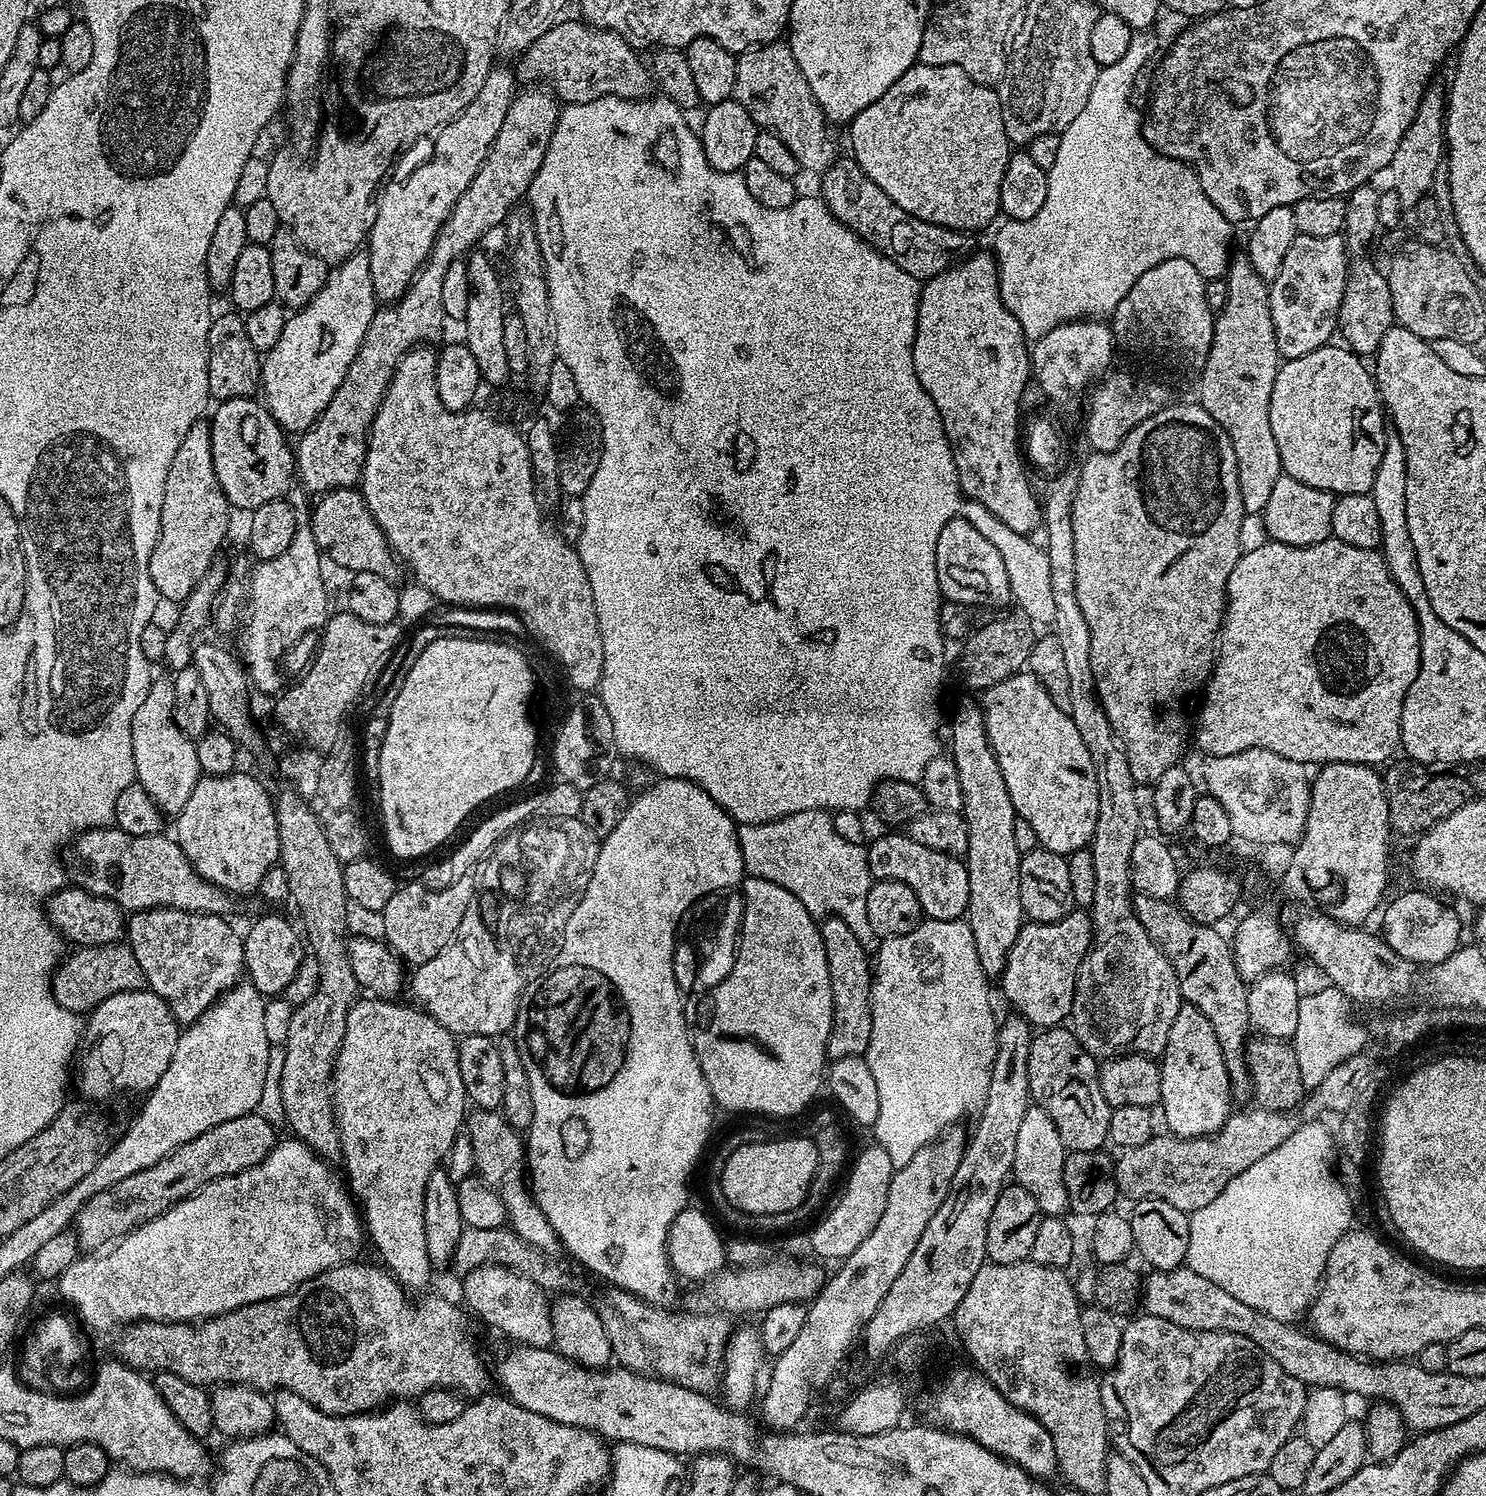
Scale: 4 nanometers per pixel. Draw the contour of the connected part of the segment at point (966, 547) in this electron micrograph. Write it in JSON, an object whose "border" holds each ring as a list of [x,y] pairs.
{"border":[[[961,517],[946,522],[936,534],[936,565],[940,594],[944,600],[978,604],[989,610],[1004,608],[1012,600],[1010,580],[997,547],[982,538],[974,526]]]}

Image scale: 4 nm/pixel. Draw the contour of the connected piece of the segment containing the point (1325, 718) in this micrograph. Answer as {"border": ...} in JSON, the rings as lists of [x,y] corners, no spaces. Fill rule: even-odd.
{"border":[[[1329,538],[1329,539],[1327,539],[1327,540],[1323,540],[1323,541],[1322,541],[1322,542],[1318,542],[1318,543],[1317,543],[1317,544],[1315,544],[1315,545],[1314,545],[1314,546],[1306,546],[1306,547],[1305,547],[1305,548],[1303,548],[1303,547],[1302,547],[1302,546],[1286,546],[1286,545],[1285,545],[1285,544],[1283,544],[1283,543],[1282,543],[1282,542],[1278,542],[1278,541],[1277,541],[1277,540],[1268,540],[1268,542],[1267,542],[1267,543],[1266,543],[1266,544],[1264,544],[1264,545],[1262,545],[1262,546],[1260,546],[1260,547],[1258,547],[1258,550],[1250,550],[1250,551],[1249,551],[1249,552],[1244,552],[1244,553],[1243,553],[1243,555],[1241,555],[1241,558],[1240,558],[1240,561],[1239,561],[1239,562],[1237,562],[1237,564],[1236,564],[1236,565],[1235,565],[1235,566],[1234,566],[1234,570],[1230,570],[1230,578],[1229,578],[1229,579],[1228,579],[1228,602],[1227,602],[1227,605],[1226,605],[1226,611],[1225,611],[1225,613],[1224,613],[1224,623],[1223,623],[1223,624],[1221,624],[1221,625],[1220,625],[1220,634],[1219,634],[1219,637],[1218,637],[1218,655],[1217,655],[1217,657],[1216,657],[1216,659],[1215,659],[1215,661],[1214,661],[1214,663],[1213,663],[1213,665],[1212,665],[1212,674],[1211,674],[1211,676],[1209,676],[1209,677],[1208,677],[1208,683],[1207,683],[1207,685],[1206,685],[1206,687],[1205,687],[1205,688],[1204,688],[1204,689],[1203,689],[1203,692],[1202,692],[1202,697],[1203,697],[1203,696],[1204,696],[1204,701],[1202,701],[1202,702],[1201,702],[1201,704],[1200,704],[1200,713],[1198,713],[1198,714],[1197,714],[1197,716],[1196,716],[1196,720],[1195,720],[1195,716],[1194,716],[1194,744],[1197,744],[1197,746],[1198,746],[1198,747],[1200,747],[1200,748],[1201,748],[1201,750],[1202,750],[1202,751],[1204,751],[1204,752],[1205,752],[1205,754],[1206,754],[1206,755],[1205,755],[1205,757],[1208,757],[1208,758],[1211,758],[1211,757],[1214,757],[1214,756],[1229,756],[1229,755],[1230,755],[1230,754],[1238,754],[1238,753],[1239,753],[1239,752],[1241,752],[1241,751],[1242,751],[1242,750],[1250,750],[1250,749],[1251,749],[1251,748],[1261,748],[1261,749],[1262,749],[1262,750],[1270,750],[1270,751],[1271,751],[1271,752],[1273,752],[1273,753],[1274,753],[1274,754],[1282,754],[1282,758],[1290,758],[1290,759],[1291,759],[1291,760],[1293,760],[1293,761],[1294,761],[1294,762],[1298,762],[1298,763],[1299,763],[1299,764],[1302,764],[1302,765],[1305,765],[1305,766],[1313,766],[1313,765],[1312,765],[1312,764],[1316,764],[1316,765],[1315,765],[1315,766],[1323,766],[1323,765],[1325,765],[1325,764],[1371,764],[1371,765],[1373,765],[1373,766],[1381,766],[1381,765],[1380,765],[1380,764],[1384,764],[1384,763],[1385,763],[1385,764],[1384,764],[1384,765],[1387,765],[1387,764],[1388,764],[1388,763],[1389,763],[1389,761],[1391,761],[1391,760],[1392,760],[1392,759],[1393,759],[1393,757],[1392,757],[1392,758],[1391,758],[1391,756],[1392,756],[1392,755],[1394,755],[1394,754],[1395,754],[1395,752],[1398,752],[1398,749],[1399,749],[1399,748],[1400,748],[1400,747],[1401,747],[1401,743],[1400,743],[1400,723],[1401,723],[1401,722],[1402,722],[1402,706],[1403,706],[1403,705],[1404,705],[1404,699],[1405,699],[1405,698],[1406,698],[1406,694],[1407,694],[1407,693],[1408,693],[1408,691],[1409,691],[1409,690],[1410,690],[1410,686],[1411,686],[1411,685],[1412,685],[1412,683],[1413,683],[1413,682],[1414,682],[1414,678],[1418,678],[1418,670],[1419,670],[1419,669],[1420,669],[1420,631],[1419,631],[1419,630],[1418,630],[1418,618],[1417,618],[1417,617],[1416,617],[1416,615],[1415,615],[1415,614],[1414,614],[1414,610],[1413,610],[1413,609],[1412,609],[1412,607],[1411,607],[1411,606],[1410,606],[1410,602],[1406,602],[1406,594],[1402,594],[1402,590],[1401,590],[1401,589],[1400,589],[1400,587],[1399,587],[1399,586],[1398,586],[1398,585],[1397,585],[1397,584],[1396,584],[1396,583],[1395,583],[1395,582],[1394,582],[1394,578],[1393,578],[1393,577],[1392,577],[1392,575],[1391,575],[1391,574],[1390,574],[1390,570],[1389,570],[1389,569],[1388,569],[1388,567],[1387,567],[1387,566],[1386,566],[1386,562],[1385,562],[1385,561],[1384,561],[1384,558],[1383,558],[1383,555],[1381,555],[1381,553],[1380,553],[1380,552],[1379,552],[1379,551],[1377,551],[1377,549],[1374,549],[1374,548],[1359,548],[1359,547],[1358,547],[1358,546],[1346,546],[1346,542],[1342,542],[1342,541],[1341,541],[1341,540],[1337,540],[1337,539],[1335,539],[1335,538]]]}

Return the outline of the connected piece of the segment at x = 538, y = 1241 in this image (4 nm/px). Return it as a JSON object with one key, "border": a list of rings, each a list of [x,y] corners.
{"border":[[[472,1110],[466,1116],[466,1134],[474,1146],[476,1172],[480,1179],[488,1183],[490,1190],[502,1198],[502,1206],[506,1206],[507,1227],[523,1242],[544,1252],[548,1258],[555,1257],[555,1252],[559,1253],[562,1245],[554,1226],[550,1226],[546,1214],[542,1214],[532,1198],[532,1189],[526,1179],[526,1144],[521,1133],[506,1123],[499,1111]]]}

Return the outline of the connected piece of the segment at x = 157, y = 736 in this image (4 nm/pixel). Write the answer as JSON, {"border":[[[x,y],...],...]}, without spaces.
{"border":[[[160,678],[153,679],[150,690],[146,694],[146,698],[142,698],[142,706],[138,706],[134,710],[134,722],[132,723],[132,745],[134,746],[134,770],[136,771],[135,783],[142,786],[142,790],[146,790],[146,794],[150,794],[150,798],[154,798],[154,802],[164,813],[165,817],[174,818],[182,810],[182,806],[186,806],[186,802],[190,798],[190,794],[194,794],[194,786],[198,786],[200,777],[202,775],[200,767],[198,766],[198,750],[196,749],[196,740],[182,734],[182,730],[178,730],[178,726],[174,720],[174,686],[171,679]]]}

